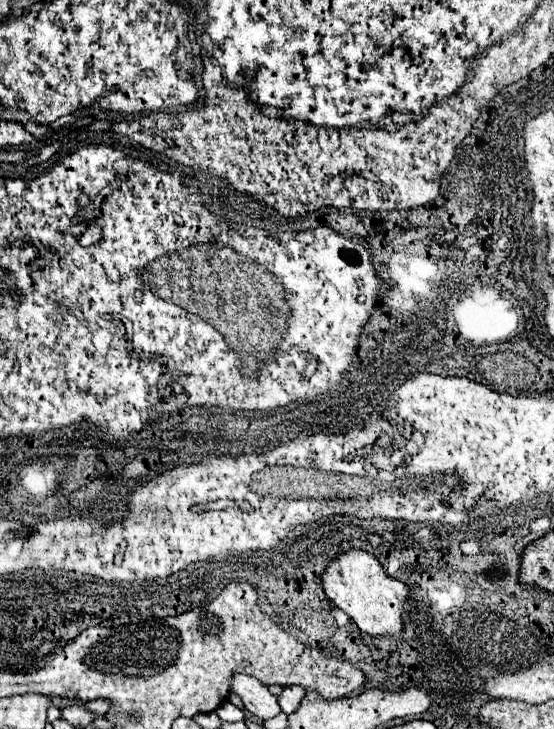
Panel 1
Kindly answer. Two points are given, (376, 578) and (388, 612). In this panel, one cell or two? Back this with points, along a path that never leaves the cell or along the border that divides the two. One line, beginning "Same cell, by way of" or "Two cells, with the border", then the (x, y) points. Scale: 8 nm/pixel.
Same cell, by way of (374, 598)

